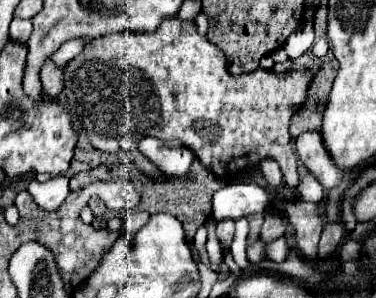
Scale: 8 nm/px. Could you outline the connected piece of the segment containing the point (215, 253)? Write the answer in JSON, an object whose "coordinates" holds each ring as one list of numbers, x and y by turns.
{"coordinates":[[214,220,208,222,208,242,206,242,206,250,208,250,208,256,210,256,210,262,214,266,220,266,222,264,222,244,218,242,216,234,214,234]]}

